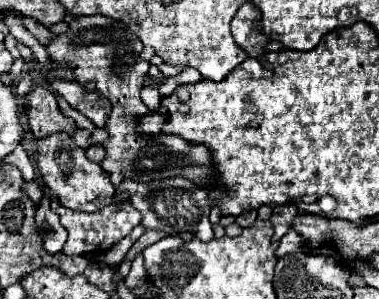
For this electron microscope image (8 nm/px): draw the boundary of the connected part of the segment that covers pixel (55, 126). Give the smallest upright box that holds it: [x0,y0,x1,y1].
[24,88,78,138]

